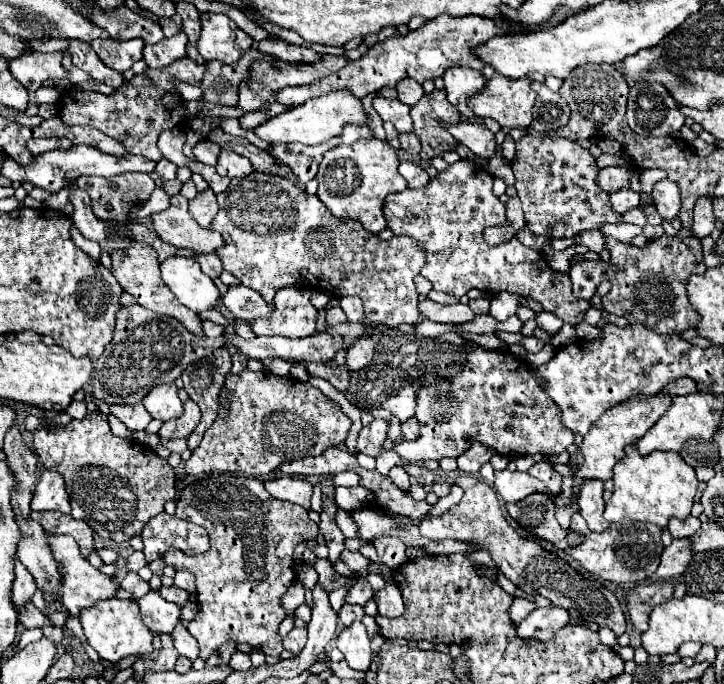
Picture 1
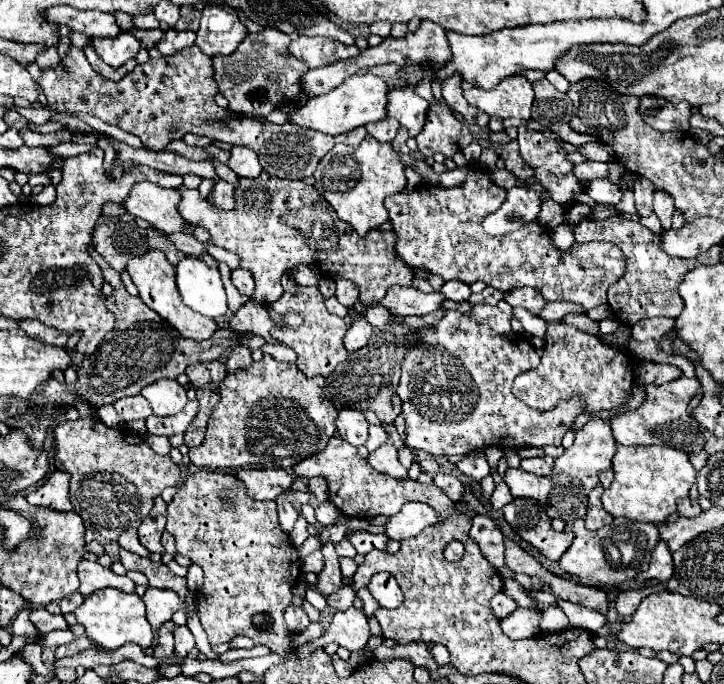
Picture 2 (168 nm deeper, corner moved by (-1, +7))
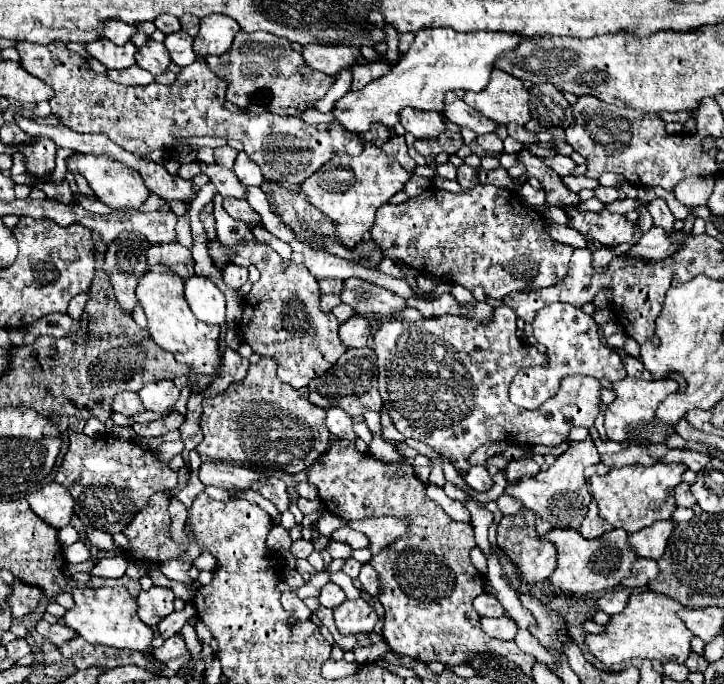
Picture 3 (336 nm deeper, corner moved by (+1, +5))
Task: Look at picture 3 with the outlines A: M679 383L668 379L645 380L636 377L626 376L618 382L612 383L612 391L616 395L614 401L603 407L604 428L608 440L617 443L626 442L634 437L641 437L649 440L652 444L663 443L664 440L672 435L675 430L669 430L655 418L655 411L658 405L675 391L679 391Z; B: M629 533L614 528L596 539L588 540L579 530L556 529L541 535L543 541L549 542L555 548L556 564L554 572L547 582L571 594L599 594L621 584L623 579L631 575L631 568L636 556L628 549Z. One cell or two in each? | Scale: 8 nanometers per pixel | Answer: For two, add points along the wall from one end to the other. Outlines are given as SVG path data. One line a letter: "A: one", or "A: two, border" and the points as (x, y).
A: one
B: one

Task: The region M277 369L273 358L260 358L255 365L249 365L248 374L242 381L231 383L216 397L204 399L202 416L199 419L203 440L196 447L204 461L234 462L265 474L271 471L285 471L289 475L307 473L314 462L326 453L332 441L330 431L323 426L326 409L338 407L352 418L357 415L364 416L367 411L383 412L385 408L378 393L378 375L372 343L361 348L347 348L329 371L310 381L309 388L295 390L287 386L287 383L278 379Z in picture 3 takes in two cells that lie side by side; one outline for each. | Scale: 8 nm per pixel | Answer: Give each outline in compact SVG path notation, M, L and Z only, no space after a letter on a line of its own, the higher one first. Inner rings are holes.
M372 343L361 348L347 348L329 371L310 381L309 402L325 410L338 407L350 418L364 416L367 411L383 412L385 407L378 393L377 377Z
M260 358L255 365L249 365L248 374L242 381L231 383L216 397L204 399L199 419L203 440L196 447L204 461L234 462L258 473L285 471L289 475L296 475L307 473L314 462L326 453L332 436L326 426L323 426L325 409L309 402L309 388L295 390L287 386L287 383L282 383L277 377L277 369L273 358Z

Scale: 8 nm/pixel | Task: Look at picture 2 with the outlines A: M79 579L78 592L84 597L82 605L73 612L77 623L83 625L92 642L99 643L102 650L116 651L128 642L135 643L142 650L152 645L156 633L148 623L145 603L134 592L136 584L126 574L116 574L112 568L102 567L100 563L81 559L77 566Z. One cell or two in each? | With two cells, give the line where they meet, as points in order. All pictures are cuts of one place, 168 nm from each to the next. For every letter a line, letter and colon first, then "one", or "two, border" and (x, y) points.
A: two, border (134, 593), (125, 592), (118, 588), (106, 587), (95, 590), (84, 598)

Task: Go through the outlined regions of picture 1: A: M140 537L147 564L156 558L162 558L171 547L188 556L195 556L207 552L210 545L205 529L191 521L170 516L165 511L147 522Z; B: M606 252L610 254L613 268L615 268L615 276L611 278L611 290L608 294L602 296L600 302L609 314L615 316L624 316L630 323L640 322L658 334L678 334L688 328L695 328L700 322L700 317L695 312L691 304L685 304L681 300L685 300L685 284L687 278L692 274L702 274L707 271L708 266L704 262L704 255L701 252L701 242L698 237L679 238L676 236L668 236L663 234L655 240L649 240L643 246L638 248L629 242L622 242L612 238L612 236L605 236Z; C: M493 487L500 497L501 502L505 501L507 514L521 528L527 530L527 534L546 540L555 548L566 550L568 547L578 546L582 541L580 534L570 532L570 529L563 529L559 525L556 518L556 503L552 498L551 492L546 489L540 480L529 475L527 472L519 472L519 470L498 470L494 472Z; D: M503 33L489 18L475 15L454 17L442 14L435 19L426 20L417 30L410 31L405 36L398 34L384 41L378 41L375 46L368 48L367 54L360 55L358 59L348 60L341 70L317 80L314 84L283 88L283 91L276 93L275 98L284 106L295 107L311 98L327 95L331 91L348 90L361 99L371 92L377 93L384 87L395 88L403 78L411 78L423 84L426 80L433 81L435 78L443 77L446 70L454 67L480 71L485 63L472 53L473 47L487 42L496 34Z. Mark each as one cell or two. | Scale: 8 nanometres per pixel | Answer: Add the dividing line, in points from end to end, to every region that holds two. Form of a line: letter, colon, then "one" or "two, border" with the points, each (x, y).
A: one
B: one
C: two, border (551, 497), (545, 493), (535, 492), (517, 501), (505, 503)
D: one

